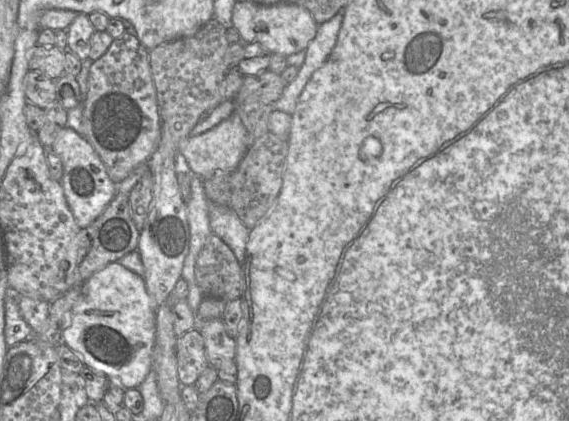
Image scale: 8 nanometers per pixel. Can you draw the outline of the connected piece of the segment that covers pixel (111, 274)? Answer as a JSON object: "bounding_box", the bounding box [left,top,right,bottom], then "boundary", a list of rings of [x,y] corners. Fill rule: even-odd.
{"bounding_box":[62,262,156,389],"boundary":[[[113,262],[93,273],[80,286],[82,289],[82,296],[71,310],[69,325],[64,329],[62,334],[63,343],[76,352],[82,358],[85,366],[89,367],[93,371],[105,375],[108,379],[115,379],[124,389],[138,388],[152,370],[152,353],[156,333],[156,310],[152,307],[152,302],[147,293],[143,277],[126,269],[118,262]]]}

